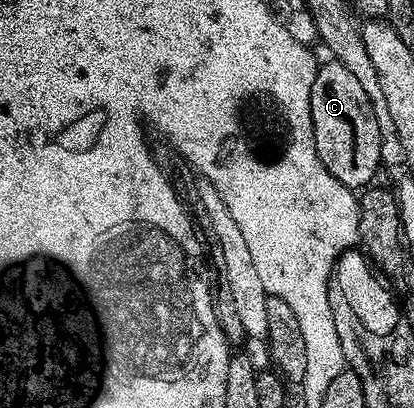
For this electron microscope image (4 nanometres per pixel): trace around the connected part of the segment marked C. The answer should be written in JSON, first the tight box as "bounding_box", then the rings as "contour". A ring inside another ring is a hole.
{"bounding_box":[310,60,382,188],"contour":[[[329,60],[313,75],[314,83],[310,93],[312,128],[316,140],[316,152],[336,180],[351,188],[366,188],[371,185],[374,173],[382,166],[380,156],[380,128],[374,119],[372,104],[364,88],[352,74],[337,60]]]}

